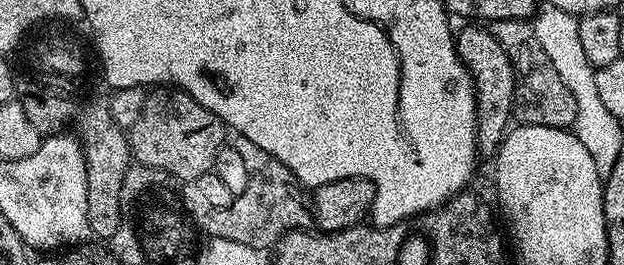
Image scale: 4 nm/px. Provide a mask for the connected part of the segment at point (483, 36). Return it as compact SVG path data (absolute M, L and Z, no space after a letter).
M465 25L461 32L456 32L455 38L457 56L473 76L473 90L477 92L477 149L482 156L485 154L493 157L511 123L513 90L517 88L517 76L513 74L513 66L503 45L499 45L488 26Z

